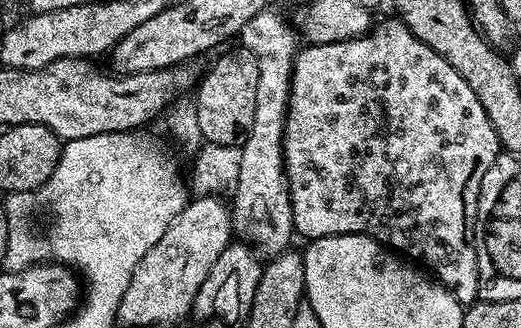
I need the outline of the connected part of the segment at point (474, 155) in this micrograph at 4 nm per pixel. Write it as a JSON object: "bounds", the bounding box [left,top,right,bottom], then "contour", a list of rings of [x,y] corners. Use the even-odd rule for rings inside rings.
{"bounds":[283,17,501,304],"contour":[[[390,17],[384,22],[376,21],[371,29],[359,38],[316,46],[307,44],[295,55],[295,63],[291,69],[291,91],[287,97],[287,119],[283,125],[283,169],[287,172],[287,187],[291,193],[295,234],[303,237],[303,240],[338,234],[364,234],[406,256],[412,263],[422,264],[438,281],[453,291],[455,299],[471,304],[479,298],[479,273],[475,251],[477,200],[485,172],[489,172],[489,168],[501,153],[499,137],[485,108],[481,108],[473,88],[469,88],[457,68],[453,68],[449,60],[433,52],[429,44],[417,40],[417,36],[413,36],[413,32],[409,32],[407,25],[398,17]]]}

